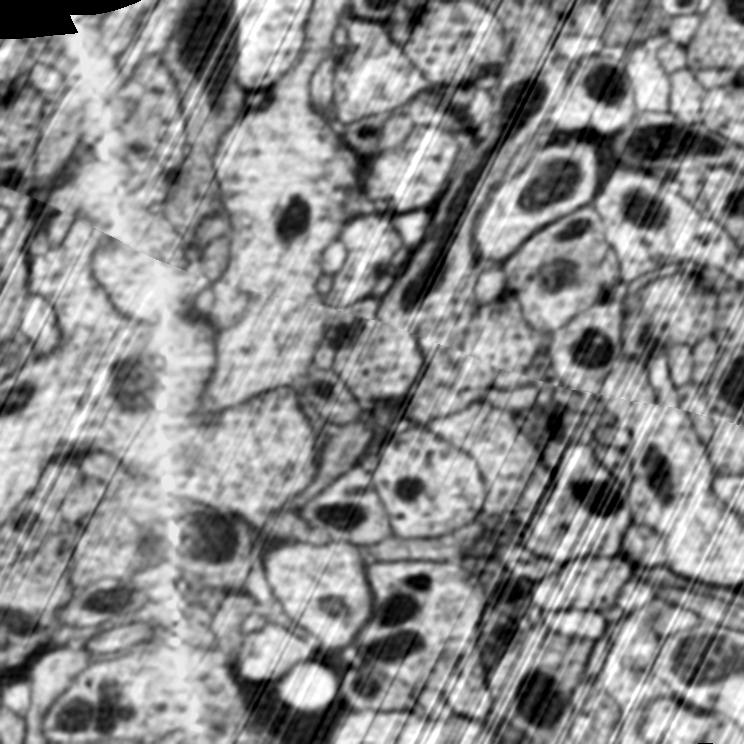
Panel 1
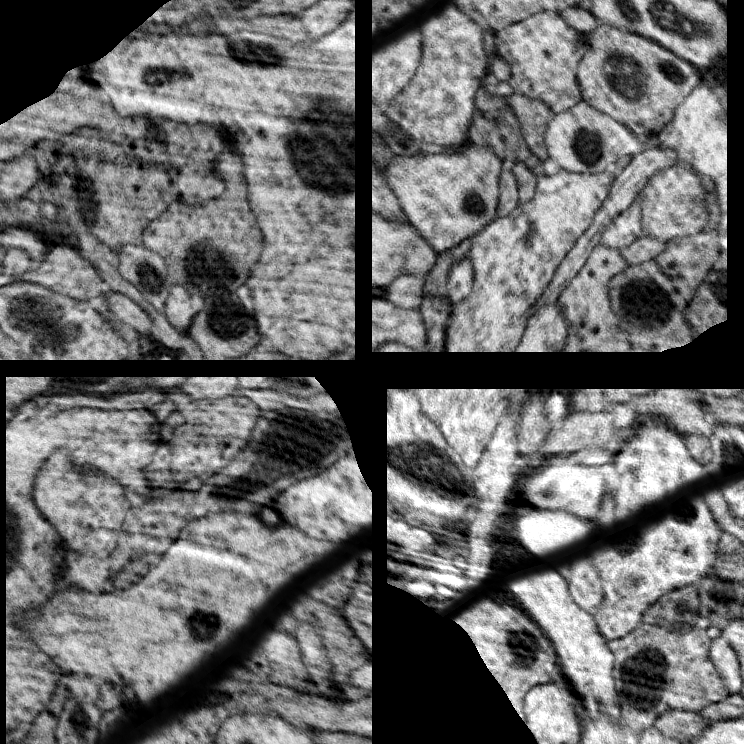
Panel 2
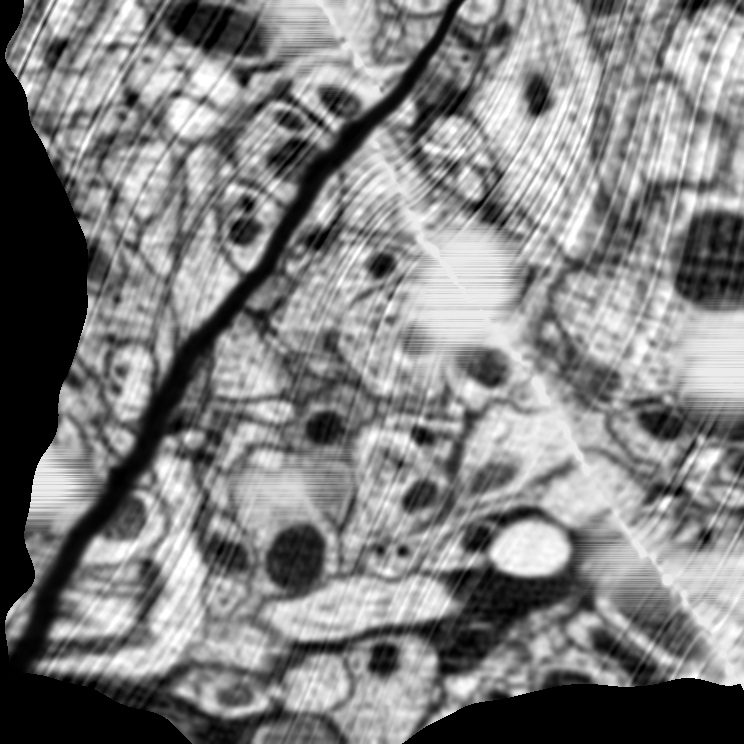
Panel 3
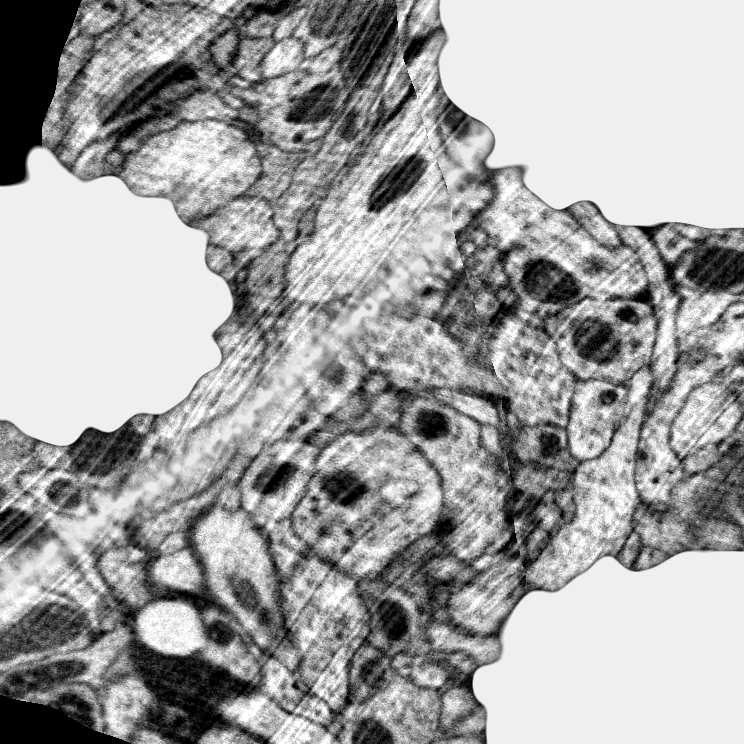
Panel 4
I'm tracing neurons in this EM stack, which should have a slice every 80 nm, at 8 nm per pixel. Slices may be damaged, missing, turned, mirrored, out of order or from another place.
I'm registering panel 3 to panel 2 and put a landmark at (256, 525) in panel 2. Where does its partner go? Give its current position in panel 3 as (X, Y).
(573, 0)

